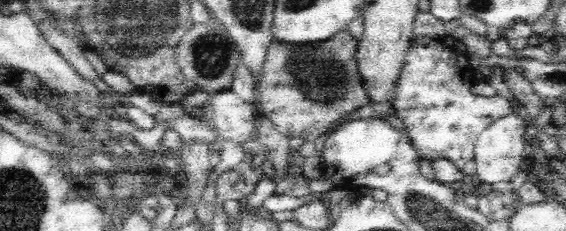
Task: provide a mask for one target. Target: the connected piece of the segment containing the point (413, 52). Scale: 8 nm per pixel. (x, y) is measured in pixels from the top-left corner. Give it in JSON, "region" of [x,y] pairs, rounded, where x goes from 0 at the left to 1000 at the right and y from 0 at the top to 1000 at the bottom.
{"region":[[[739,160],[716,238],[689,463],[714,537],[719,597],[742,693],[790,688],[818,753],[841,762],[837,654],[843,593],[903,463],[894,416],[834,407],[830,351],[823,342],[829,290],[822,268],[822,225],[802,221],[776,169]]]}

